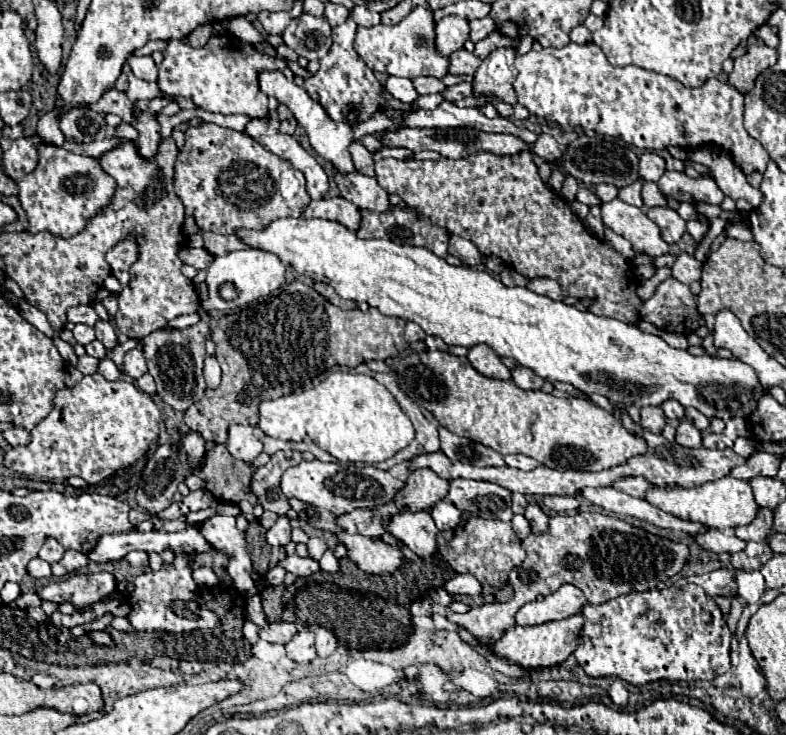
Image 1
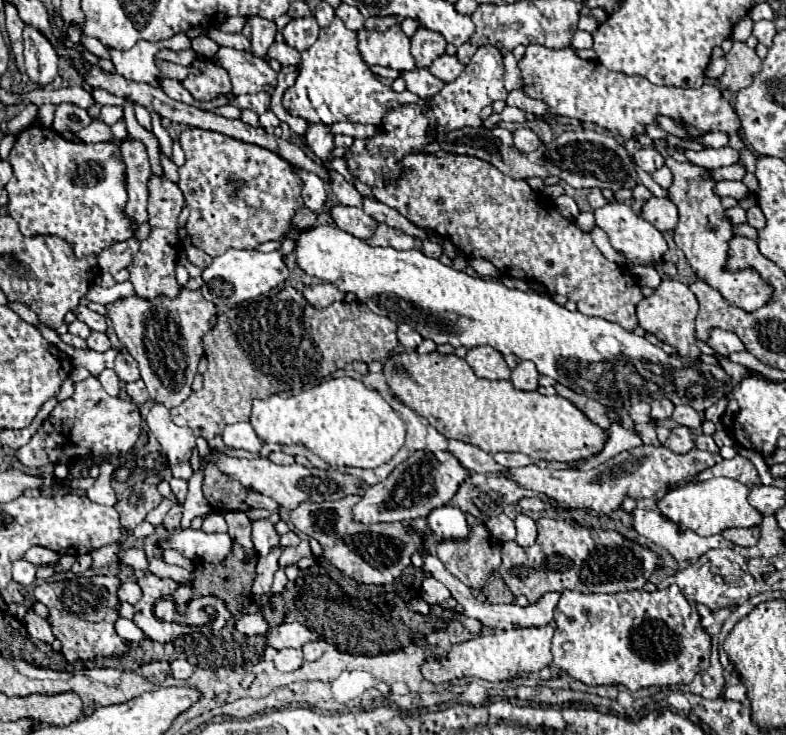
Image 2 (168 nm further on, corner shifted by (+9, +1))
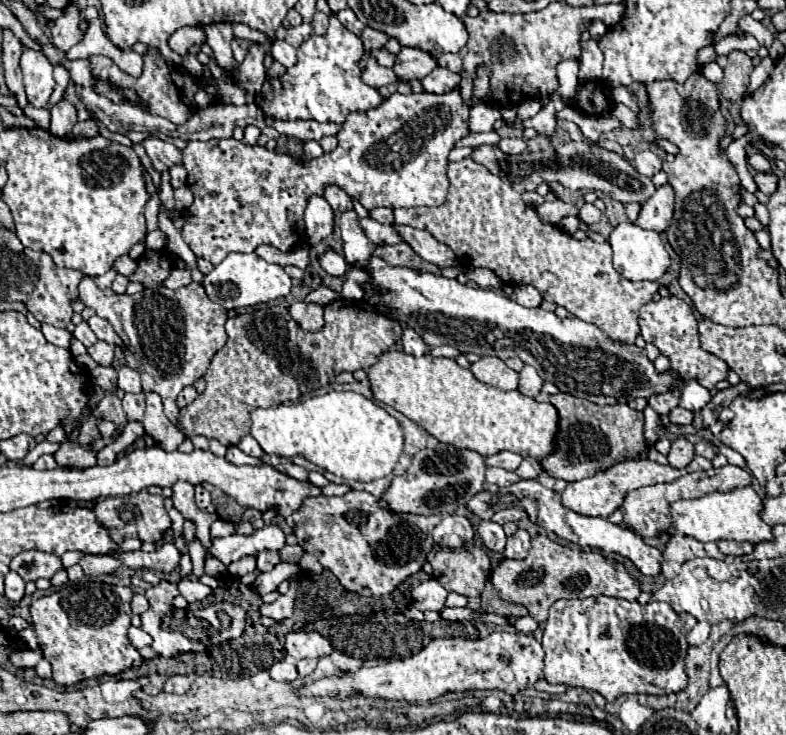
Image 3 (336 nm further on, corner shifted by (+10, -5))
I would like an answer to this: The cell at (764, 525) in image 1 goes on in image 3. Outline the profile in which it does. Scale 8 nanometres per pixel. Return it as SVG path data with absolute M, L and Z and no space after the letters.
M720 540L718 548L726 554L726 556L744 556L750 554L754 550L752 544L748 542L738 542L738 540Z

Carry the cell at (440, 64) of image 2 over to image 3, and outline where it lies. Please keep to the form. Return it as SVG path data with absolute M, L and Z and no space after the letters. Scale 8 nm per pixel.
M436 66L426 78L422 78L422 86L426 92L444 94L444 92L450 92L460 86L460 74L448 70L448 68Z

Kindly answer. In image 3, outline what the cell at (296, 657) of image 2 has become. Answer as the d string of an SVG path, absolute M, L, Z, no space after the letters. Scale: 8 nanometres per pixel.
M286 660L276 662L268 672L274 680L294 680L294 678L298 678L296 666L292 662L286 662Z

